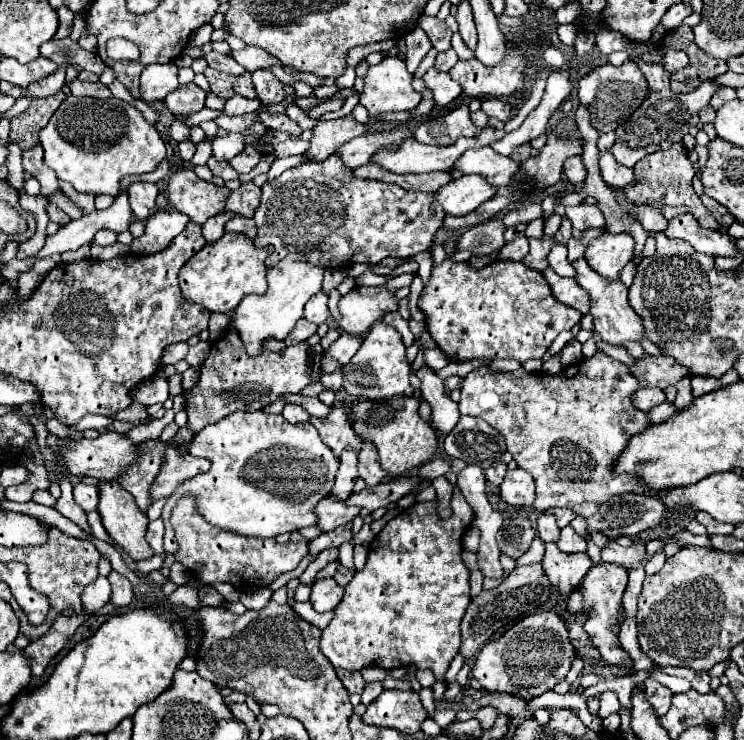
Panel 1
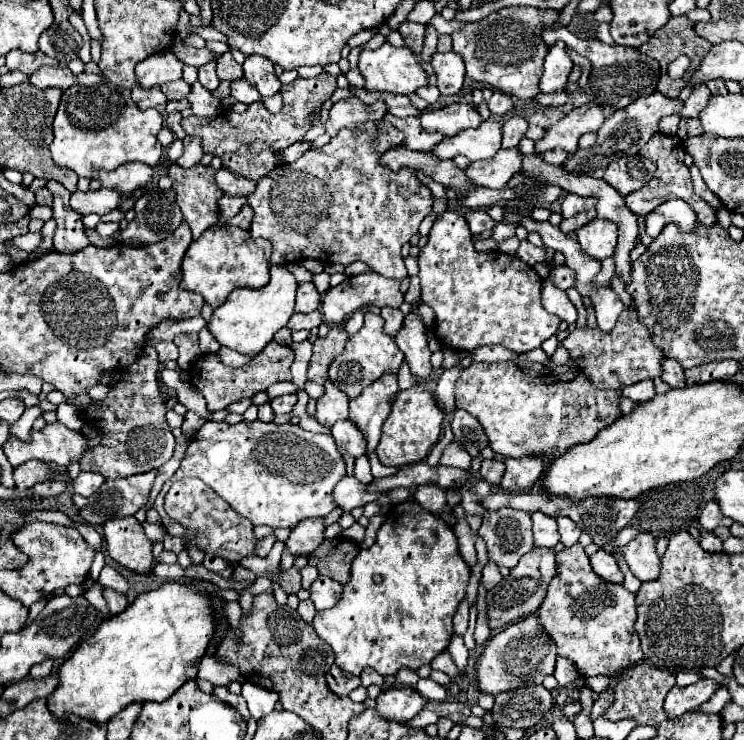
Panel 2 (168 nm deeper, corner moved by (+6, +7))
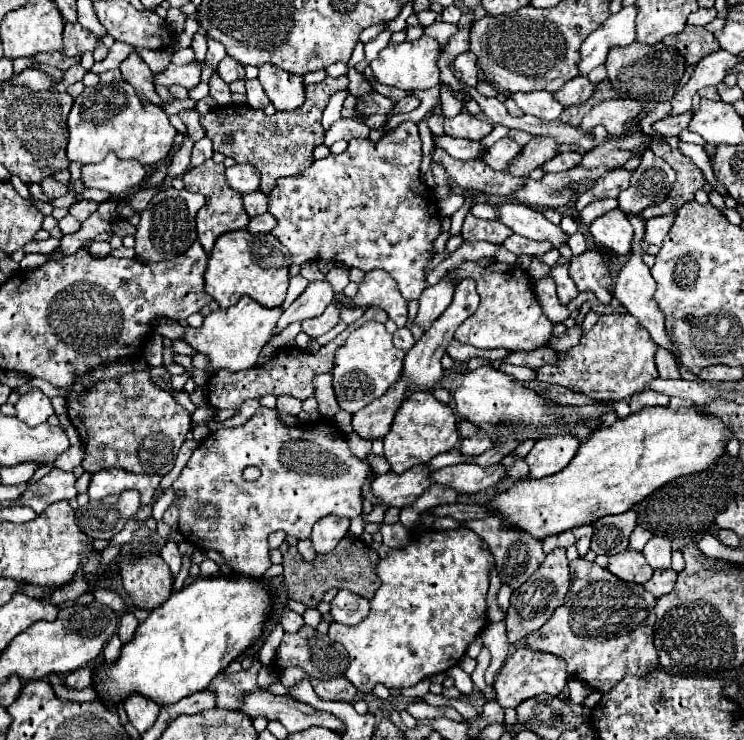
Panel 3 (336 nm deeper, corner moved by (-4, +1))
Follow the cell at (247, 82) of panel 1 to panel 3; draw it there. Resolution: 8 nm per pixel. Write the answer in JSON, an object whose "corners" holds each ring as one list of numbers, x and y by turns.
{"corners":[[226,56,220,64,218,64,218,74,222,76,224,82,234,82,234,80,244,80,246,74,244,74,244,66,240,62,236,62,234,58]]}

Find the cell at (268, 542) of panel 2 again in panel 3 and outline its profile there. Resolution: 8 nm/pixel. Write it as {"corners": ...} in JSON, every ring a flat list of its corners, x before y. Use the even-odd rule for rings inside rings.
{"corners":[[258,408,258,412,238,428,222,428,212,432,192,454,180,476,174,480,174,494,184,492,184,496,176,496,178,502,178,530,184,540,198,544,200,550,218,550,226,558,228,566,244,576,260,578,270,566,270,548,268,534,284,530,288,536,298,540,306,540,312,532,316,520,324,516,340,516,340,518,356,518,362,512,362,484,372,468,366,462,360,462,348,448,346,440,342,440,332,424,328,422,312,422,298,426,284,426,278,420,278,412,270,408],[246,466,260,468,260,478,254,482,246,482,242,478,242,470],[202,502,212,502,220,508,220,516,216,520,202,520,194,516,194,510]]}

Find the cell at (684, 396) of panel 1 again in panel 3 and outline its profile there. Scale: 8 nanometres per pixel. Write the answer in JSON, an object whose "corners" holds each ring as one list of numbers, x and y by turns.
{"corners":[[658,348,656,368,660,370,660,378,680,378,678,364,676,364,674,356,666,348]]}

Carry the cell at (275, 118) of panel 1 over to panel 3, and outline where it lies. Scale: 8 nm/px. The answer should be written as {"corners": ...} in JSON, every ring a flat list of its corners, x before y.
{"corners":[[326,78,326,84,310,84,305,87,304,104,292,112,276,112,274,116,266,116,262,110,254,110,246,104,230,104,224,108,210,110,202,116,202,128,206,136,214,142,214,152,222,152,224,156,234,158,238,164,252,164,262,174,262,192,268,194,276,180,282,176,298,176,312,162,312,150,324,142,324,128,320,124,322,112,328,104,328,98,348,88,348,78]]}

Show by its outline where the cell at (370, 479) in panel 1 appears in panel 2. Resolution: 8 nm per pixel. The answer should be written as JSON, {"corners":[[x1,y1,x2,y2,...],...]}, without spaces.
{"corners":[[384,374,374,384,366,386,362,394,350,402,350,420,366,434,368,454,376,450,380,440,380,428,390,414,390,406,396,400,398,376]]}

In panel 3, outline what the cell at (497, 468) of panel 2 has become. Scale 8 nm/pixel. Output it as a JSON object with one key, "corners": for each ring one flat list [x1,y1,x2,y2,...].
{"corners":[[506,456,500,464,506,468,508,476,510,476,510,478,514,478,514,480,522,480,522,478,526,478,526,476,528,476,528,466,526,466,526,462,524,462,524,460,520,460,520,458]]}

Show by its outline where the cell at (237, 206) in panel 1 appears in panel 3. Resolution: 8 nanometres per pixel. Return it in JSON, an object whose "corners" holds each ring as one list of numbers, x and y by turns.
{"corners":[[234,164,234,166,226,168,226,180,240,194,256,192,260,186,260,174,250,164]]}

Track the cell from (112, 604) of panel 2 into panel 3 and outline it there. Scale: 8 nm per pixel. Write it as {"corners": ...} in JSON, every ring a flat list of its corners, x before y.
{"corners":[[126,612,126,614,120,618,120,624,118,624,118,636,120,636,120,640,122,640,122,642,128,642,128,640,132,638,136,626,138,626,136,616,134,616,132,612]]}

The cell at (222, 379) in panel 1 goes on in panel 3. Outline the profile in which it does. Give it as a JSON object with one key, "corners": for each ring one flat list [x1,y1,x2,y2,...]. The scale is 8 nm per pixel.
{"corners":[[366,308,366,312,362,314,362,318,354,324,350,324,342,334,336,336,336,340,328,342,326,346,322,346,316,354,308,354,304,350,298,348,286,348,282,352,278,352,274,358,270,358,270,362,266,366,256,366,250,370,242,370,238,374,230,374,230,370,220,370,218,374,212,374,208,378,208,402,214,408,240,408,244,404,244,400,250,398,262,398,266,394,274,394,274,396,294,396,298,400,306,400,310,396,314,396,314,374,324,374,330,372,330,364,334,360,334,352,338,350,338,346,344,342,344,338,348,338,348,334,352,334,362,322,368,320,378,320,378,322,386,322,388,314,382,312,380,308]]}

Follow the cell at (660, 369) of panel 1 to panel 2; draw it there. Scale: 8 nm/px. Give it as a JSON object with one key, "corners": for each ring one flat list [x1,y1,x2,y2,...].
{"corners":[[624,308,616,320,616,326,610,332,602,332,600,328,574,328,562,346,570,352,572,360,582,358,580,372,588,376,588,380,596,388,612,388,620,390,624,386,636,384,646,378,656,378,662,372,662,358,664,354,652,344,648,328,638,320,634,308]]}

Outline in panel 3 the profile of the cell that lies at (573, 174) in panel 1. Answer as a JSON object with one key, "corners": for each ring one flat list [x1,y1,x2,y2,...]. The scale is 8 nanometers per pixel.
{"corners":[[562,152,554,158,550,158,550,162,544,162,542,168,546,172,562,172,562,170,570,170,572,166,578,166,580,160,582,160,582,154,578,154,578,152]]}

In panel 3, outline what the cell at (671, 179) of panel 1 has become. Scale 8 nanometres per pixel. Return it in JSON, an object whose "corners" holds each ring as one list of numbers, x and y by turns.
{"corners":[[654,142,654,146,650,146,650,150,656,156,664,158,674,168,676,182,674,182,674,188,670,190,670,194,666,196,664,202,660,202,658,206,650,206,650,208,642,210,642,218,644,220,654,218,654,216,662,216,662,214,678,212,680,206,684,206,686,202,694,200,696,190,704,188,704,174,678,148,672,148,666,142]]}

